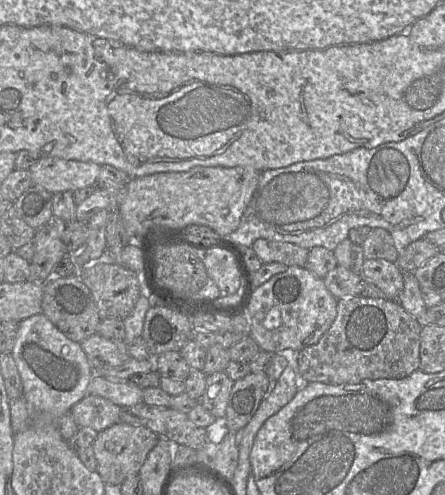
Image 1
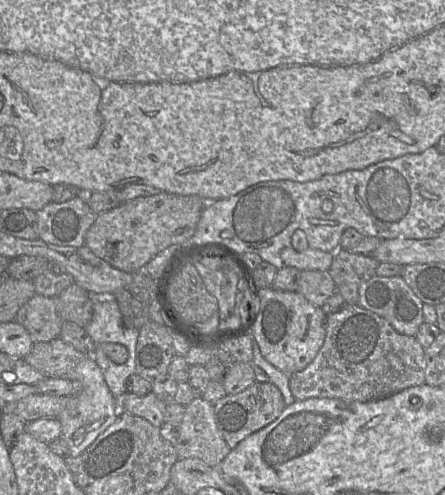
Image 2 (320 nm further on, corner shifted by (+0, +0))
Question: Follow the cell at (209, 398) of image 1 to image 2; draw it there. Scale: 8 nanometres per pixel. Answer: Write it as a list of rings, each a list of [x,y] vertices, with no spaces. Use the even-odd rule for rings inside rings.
[[[200,395],[196,396],[185,406],[183,419],[179,425],[179,435],[173,445],[178,459],[196,458],[210,467],[216,467],[228,455],[229,447],[221,436],[216,426],[214,405]]]

